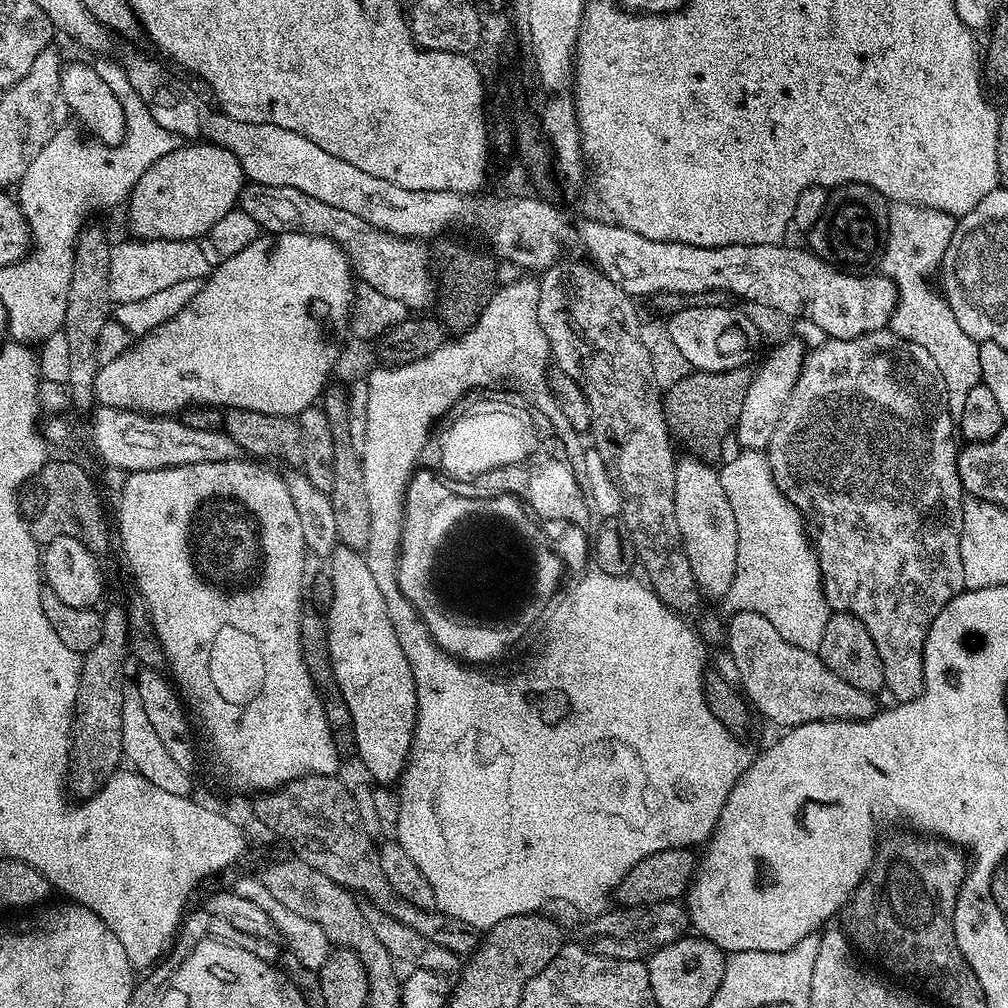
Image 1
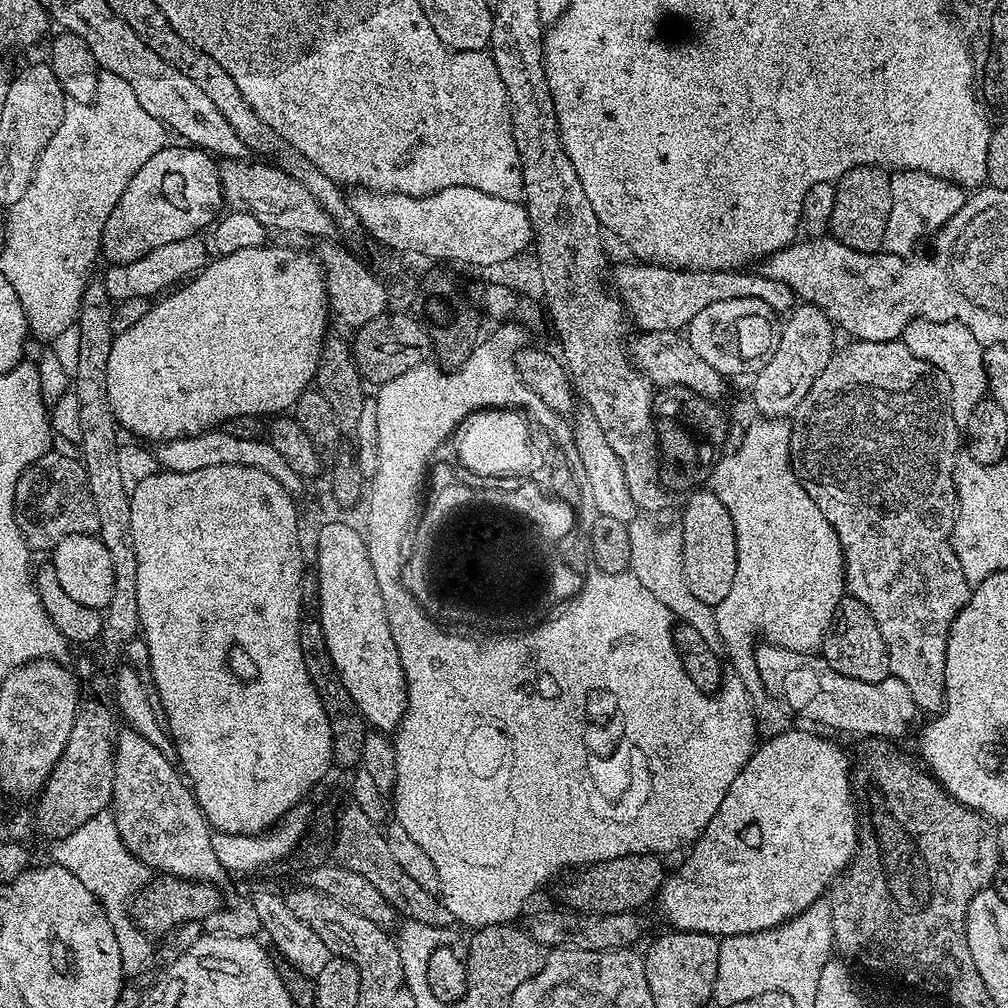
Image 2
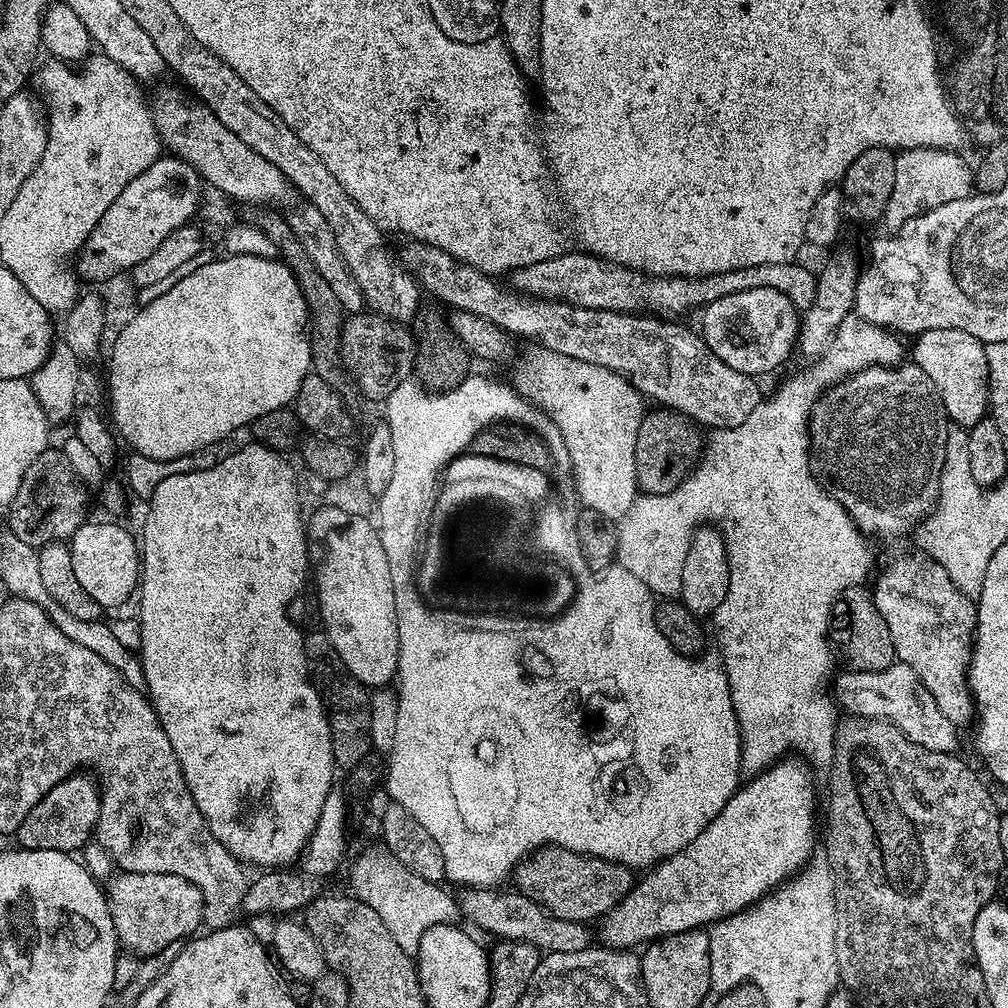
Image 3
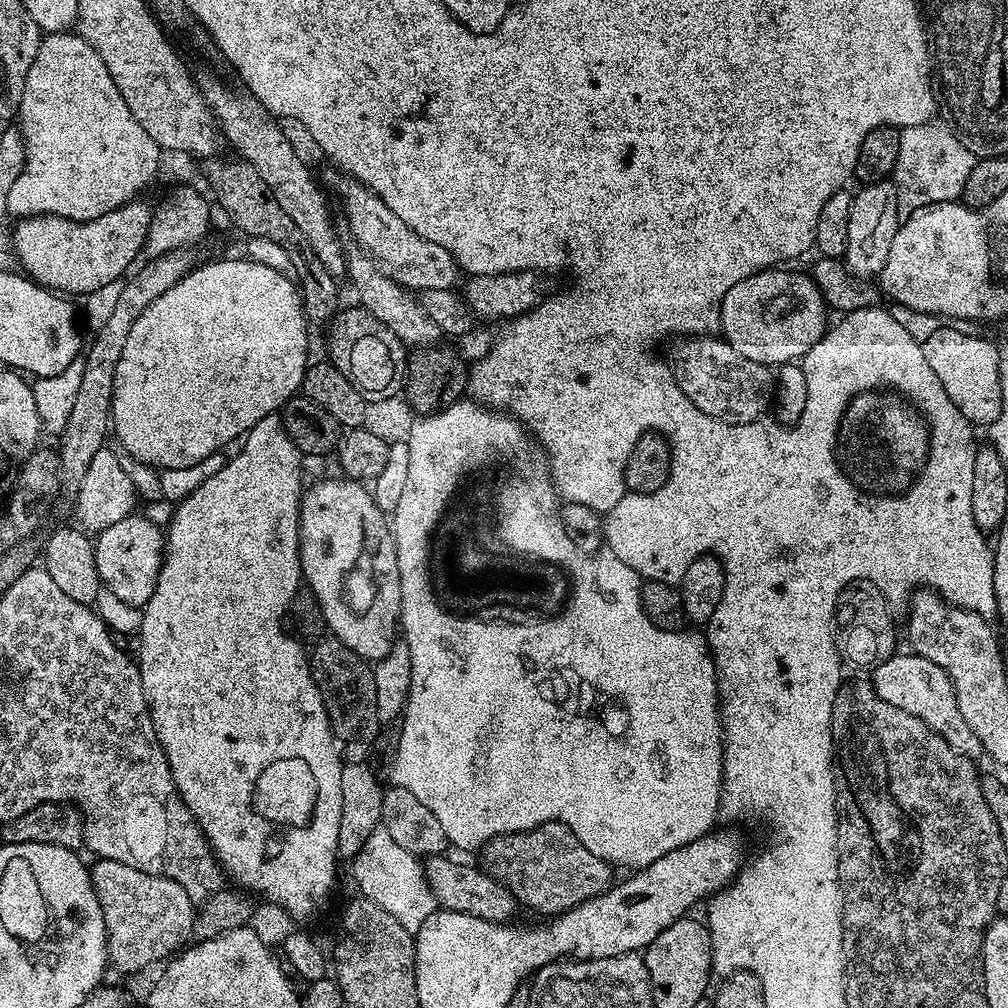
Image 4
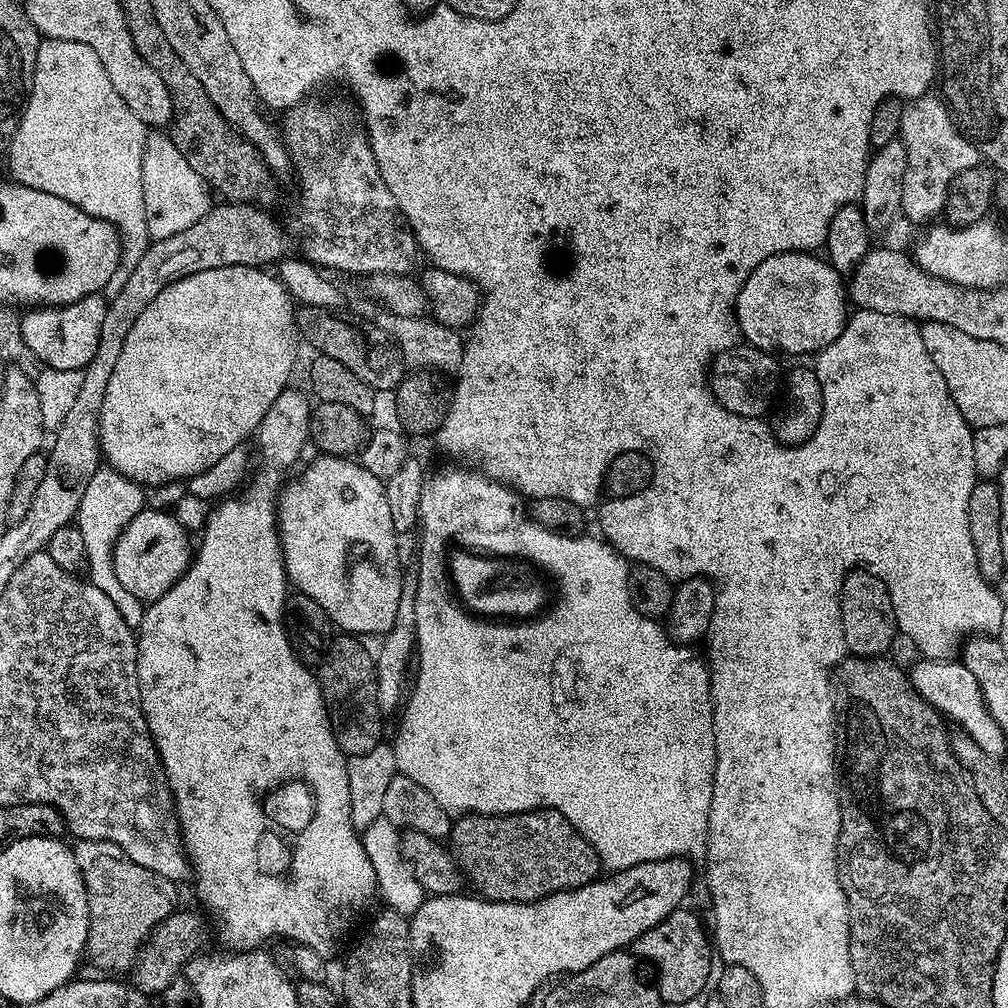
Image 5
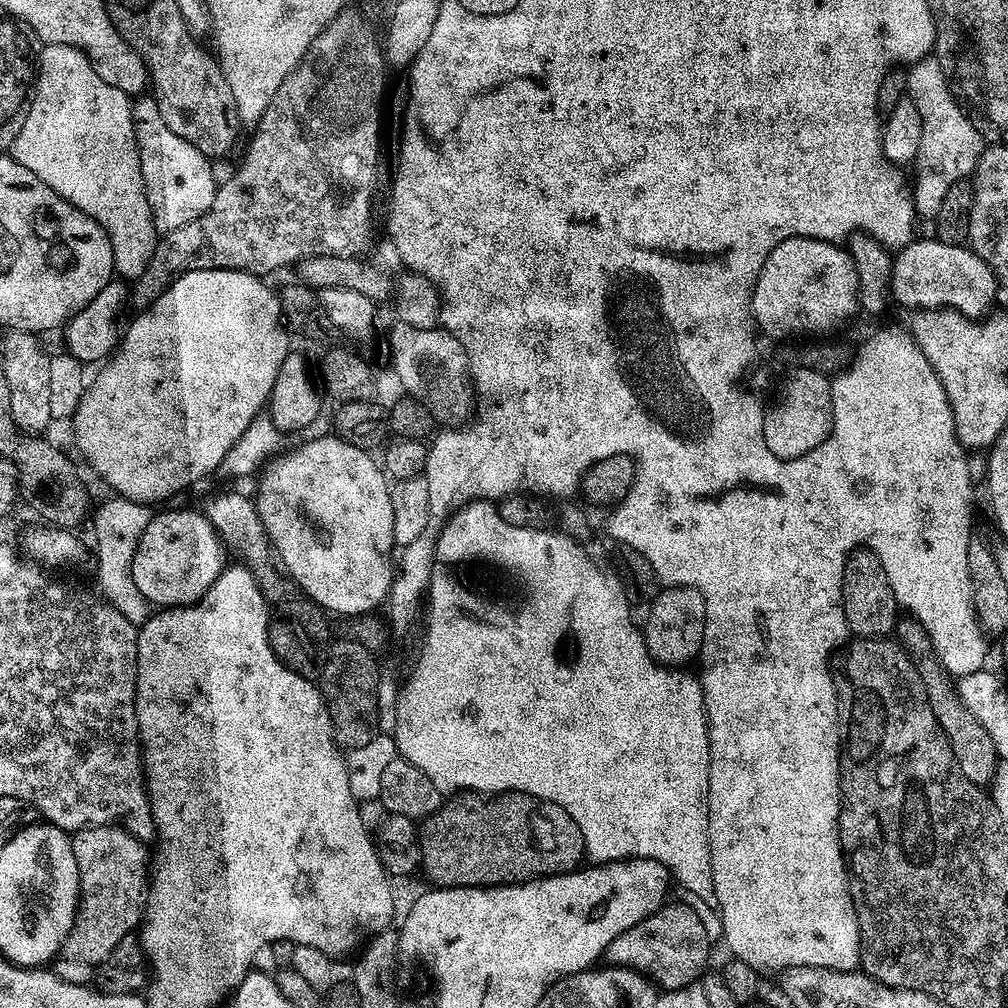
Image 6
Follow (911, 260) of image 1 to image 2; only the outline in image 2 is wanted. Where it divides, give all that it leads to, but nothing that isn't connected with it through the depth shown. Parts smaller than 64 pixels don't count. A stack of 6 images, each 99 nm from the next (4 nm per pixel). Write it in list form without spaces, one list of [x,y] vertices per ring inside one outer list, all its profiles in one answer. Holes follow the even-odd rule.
[[[897,171],[892,176],[892,205],[890,218],[886,222],[886,238],[883,251],[893,252],[895,256],[907,257],[917,251],[920,239],[931,237],[964,205],[965,189],[951,180],[943,180],[925,172]],[[912,320],[904,327],[902,337],[904,345],[918,358],[930,362],[950,382],[952,391],[952,413],[956,419],[957,425],[963,424],[970,418],[974,406],[982,402],[989,395],[987,372],[983,368],[983,352],[985,345],[979,344],[957,320],[950,322],[930,322],[929,320]]]

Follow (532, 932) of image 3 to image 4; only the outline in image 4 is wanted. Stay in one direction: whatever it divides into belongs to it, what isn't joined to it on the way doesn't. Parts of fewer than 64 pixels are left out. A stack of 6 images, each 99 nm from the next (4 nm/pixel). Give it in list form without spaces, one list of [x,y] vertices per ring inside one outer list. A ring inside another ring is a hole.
[[[448,854],[427,857],[423,861],[426,882],[441,909],[449,912],[470,914],[474,918],[489,920],[495,924],[507,924],[515,921],[518,905],[514,894],[506,886],[498,883],[493,876],[479,867],[471,868],[460,860],[451,860]]]

